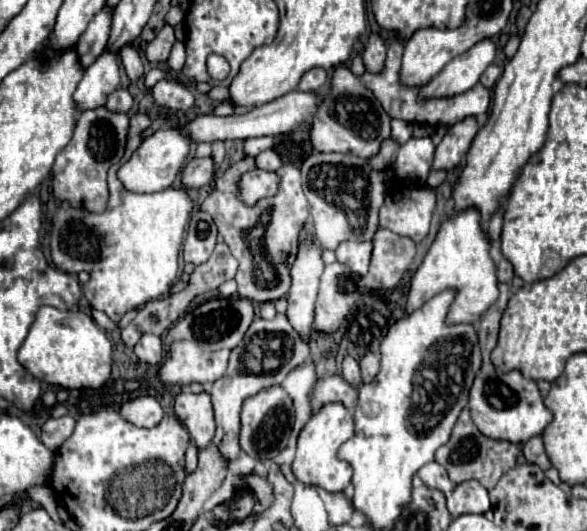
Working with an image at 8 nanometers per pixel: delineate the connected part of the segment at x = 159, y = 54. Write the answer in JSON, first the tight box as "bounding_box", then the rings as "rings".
{"bounding_box":[147,24,176,62],"rings":[[[165,24],[155,39],[147,46],[147,60],[149,62],[167,62],[169,52],[176,42],[175,31],[172,26]]]}

